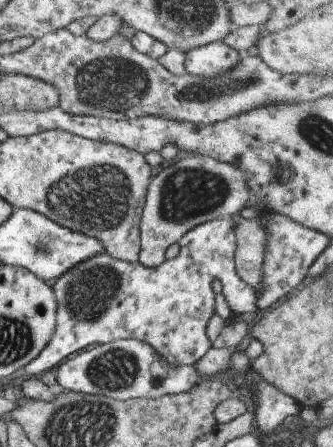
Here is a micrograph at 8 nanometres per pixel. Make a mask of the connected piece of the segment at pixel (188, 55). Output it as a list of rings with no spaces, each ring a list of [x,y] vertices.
[[[214,41],[187,50],[182,61],[185,73],[211,78],[231,70],[239,62],[240,57],[243,57],[241,53],[227,48],[222,41]]]

